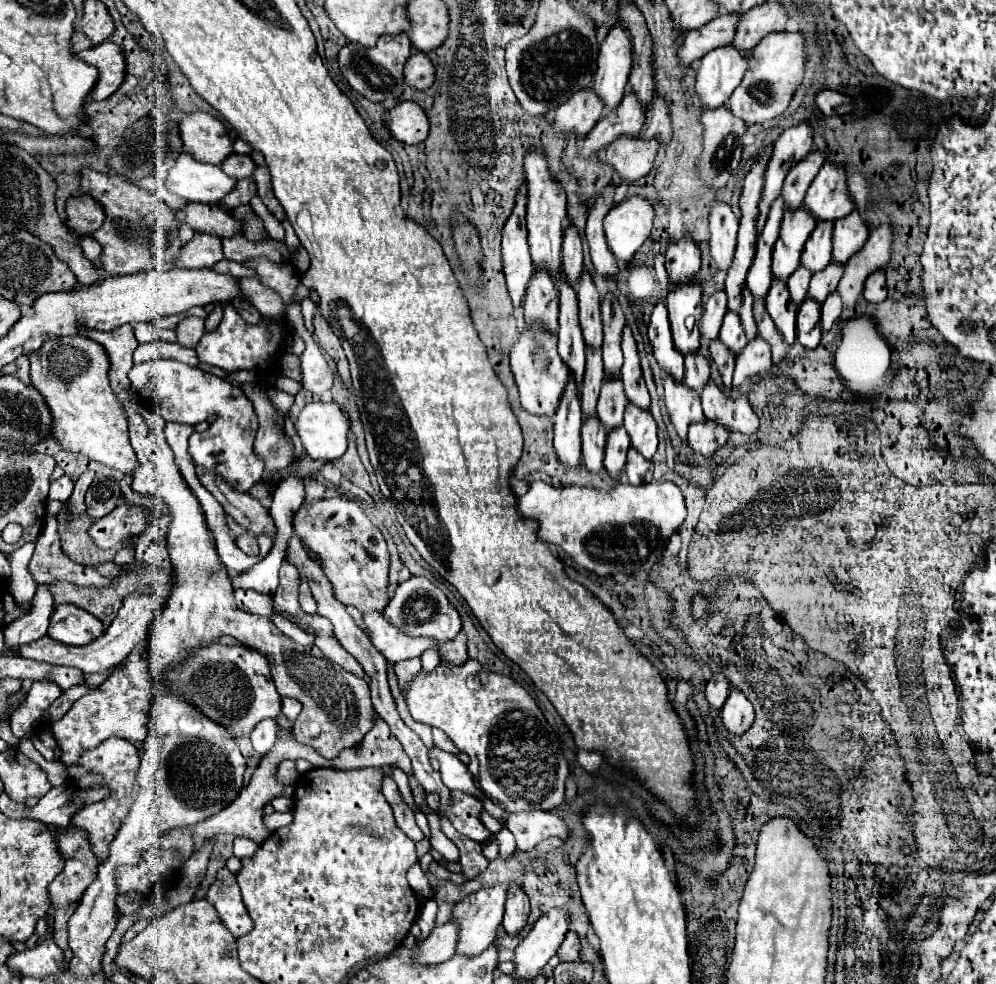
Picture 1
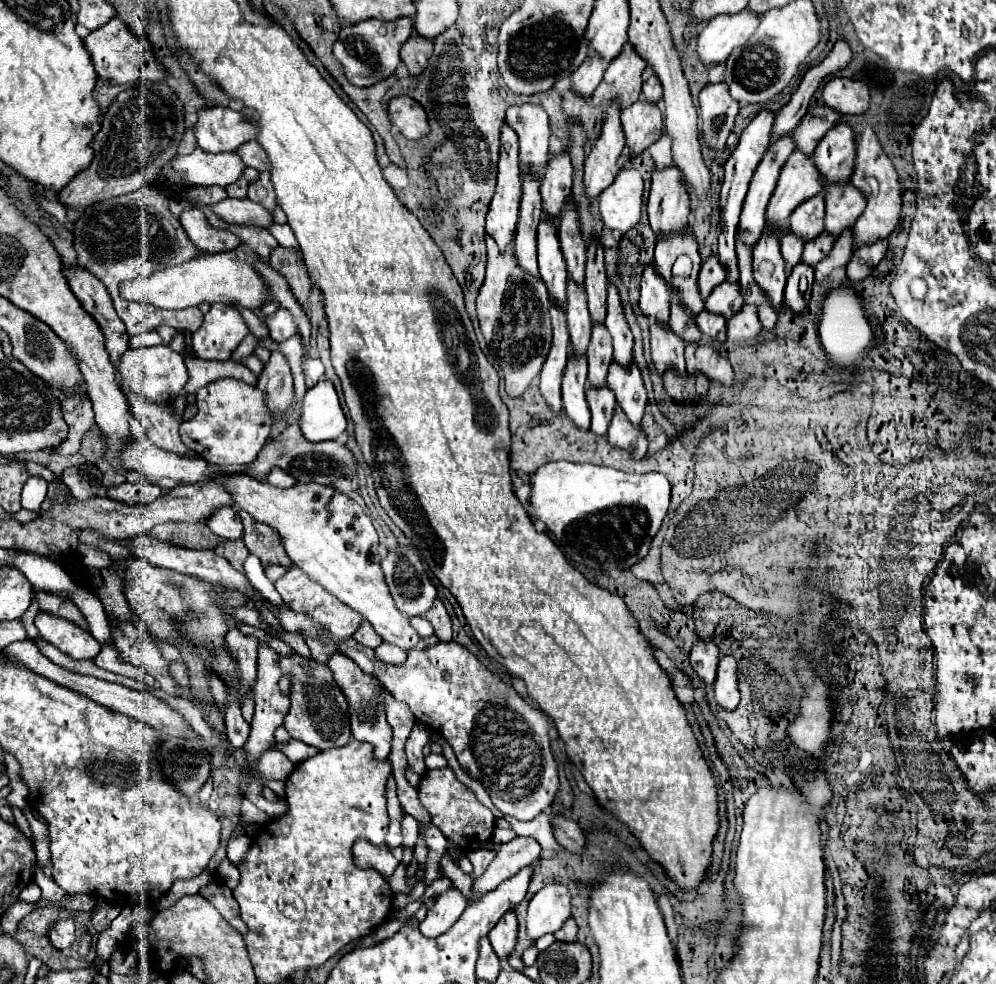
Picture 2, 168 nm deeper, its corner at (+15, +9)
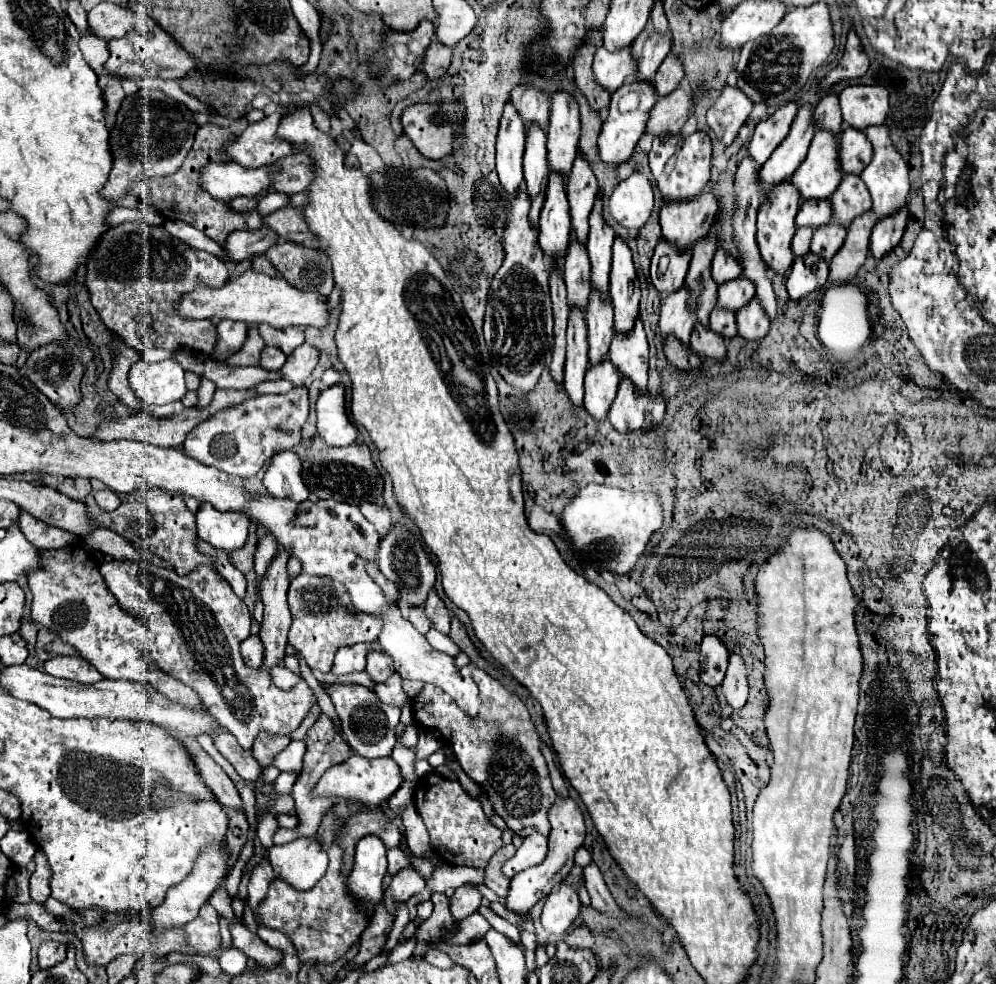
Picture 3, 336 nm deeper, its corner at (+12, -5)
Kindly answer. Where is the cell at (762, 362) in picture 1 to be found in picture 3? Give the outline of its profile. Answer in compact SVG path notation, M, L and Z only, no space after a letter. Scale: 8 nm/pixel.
M757 296L747 306L737 310L737 322L739 322L739 336L747 340L763 338L771 326L771 320L767 320L767 314L759 304Z

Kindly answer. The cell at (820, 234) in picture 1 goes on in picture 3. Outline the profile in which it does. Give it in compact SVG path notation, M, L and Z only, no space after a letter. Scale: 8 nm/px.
M827 198L823 200L805 200L797 212L797 226L819 228L821 224L831 222L833 206Z

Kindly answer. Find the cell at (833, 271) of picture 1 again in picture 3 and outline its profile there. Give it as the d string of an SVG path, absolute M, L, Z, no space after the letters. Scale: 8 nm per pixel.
M829 222L825 226L819 226L813 232L811 252L813 254L819 254L821 258L831 260L835 256L835 252L839 250L839 246L843 244L845 234L847 234L847 230L841 224L835 224L835 222Z

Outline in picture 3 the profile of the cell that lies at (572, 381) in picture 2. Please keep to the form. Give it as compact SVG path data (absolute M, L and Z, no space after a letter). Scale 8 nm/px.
M571 308L567 326L565 390L575 406L583 406L583 378L587 372L587 330L581 308Z

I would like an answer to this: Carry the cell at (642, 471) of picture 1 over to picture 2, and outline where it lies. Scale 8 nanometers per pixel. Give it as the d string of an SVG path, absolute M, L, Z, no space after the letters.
M616 408L612 424L608 428L608 442L610 446L628 452L634 460L642 460L646 456L646 436L640 428L632 428L632 424L628 424L628 420L624 420L624 412L620 412L620 408Z

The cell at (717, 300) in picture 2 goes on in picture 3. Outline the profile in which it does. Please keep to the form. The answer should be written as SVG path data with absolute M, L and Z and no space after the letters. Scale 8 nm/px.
M737 276L719 286L719 302L717 304L727 306L729 310L737 312L741 306L751 302L753 296L755 296L755 284L745 276Z

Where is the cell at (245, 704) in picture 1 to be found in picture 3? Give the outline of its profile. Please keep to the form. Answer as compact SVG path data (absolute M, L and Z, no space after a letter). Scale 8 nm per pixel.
M249 636L247 640L241 642L241 654L247 666L259 668L263 664L263 644L259 636Z

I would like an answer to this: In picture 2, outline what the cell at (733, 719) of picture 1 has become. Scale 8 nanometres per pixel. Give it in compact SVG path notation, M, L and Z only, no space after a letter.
M724 656L718 664L714 696L716 696L716 702L728 712L736 710L740 702L740 692L736 684L736 660L732 660L732 656Z

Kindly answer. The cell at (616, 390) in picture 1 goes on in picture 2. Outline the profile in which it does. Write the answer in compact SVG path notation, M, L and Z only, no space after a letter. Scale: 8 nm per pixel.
M604 326L592 330L588 346L588 384L590 388L606 386L606 374L612 364L612 338Z

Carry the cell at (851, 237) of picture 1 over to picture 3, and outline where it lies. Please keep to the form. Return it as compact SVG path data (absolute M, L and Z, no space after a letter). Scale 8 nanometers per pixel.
M843 174L839 188L831 194L833 204L833 220L841 226L849 226L855 216L867 212L871 208L871 196L867 194L867 186L863 186L861 176Z

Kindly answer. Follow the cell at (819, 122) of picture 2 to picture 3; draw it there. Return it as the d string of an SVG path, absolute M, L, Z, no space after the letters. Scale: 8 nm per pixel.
M827 92L821 98L821 102L815 108L815 122L817 122L817 128L831 130L835 134L841 132L843 118L841 118L841 110L839 110L839 96L835 92Z

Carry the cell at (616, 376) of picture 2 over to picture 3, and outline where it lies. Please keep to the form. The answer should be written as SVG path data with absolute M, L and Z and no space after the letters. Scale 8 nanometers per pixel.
M641 318L635 320L635 326L629 334L613 334L609 358L615 362L619 374L627 374L639 390L647 390L647 370L649 370L649 346L647 336L641 324Z

